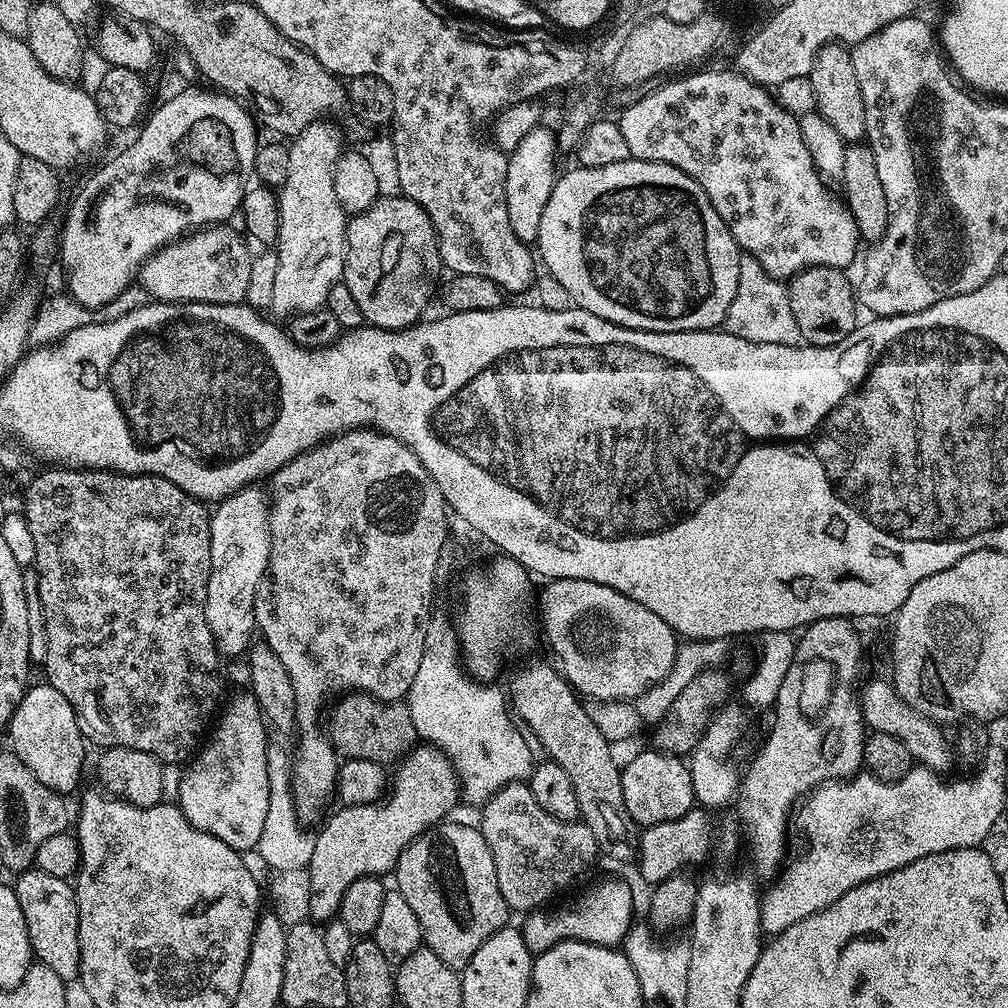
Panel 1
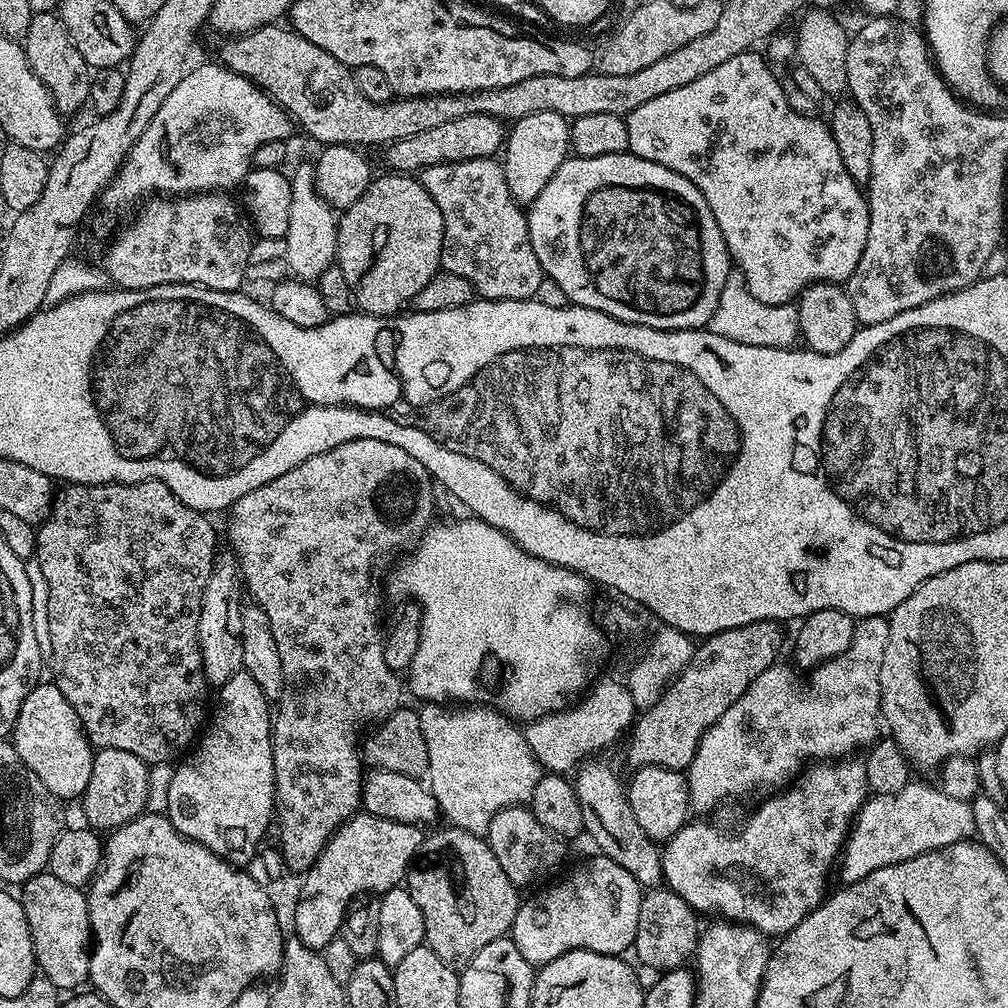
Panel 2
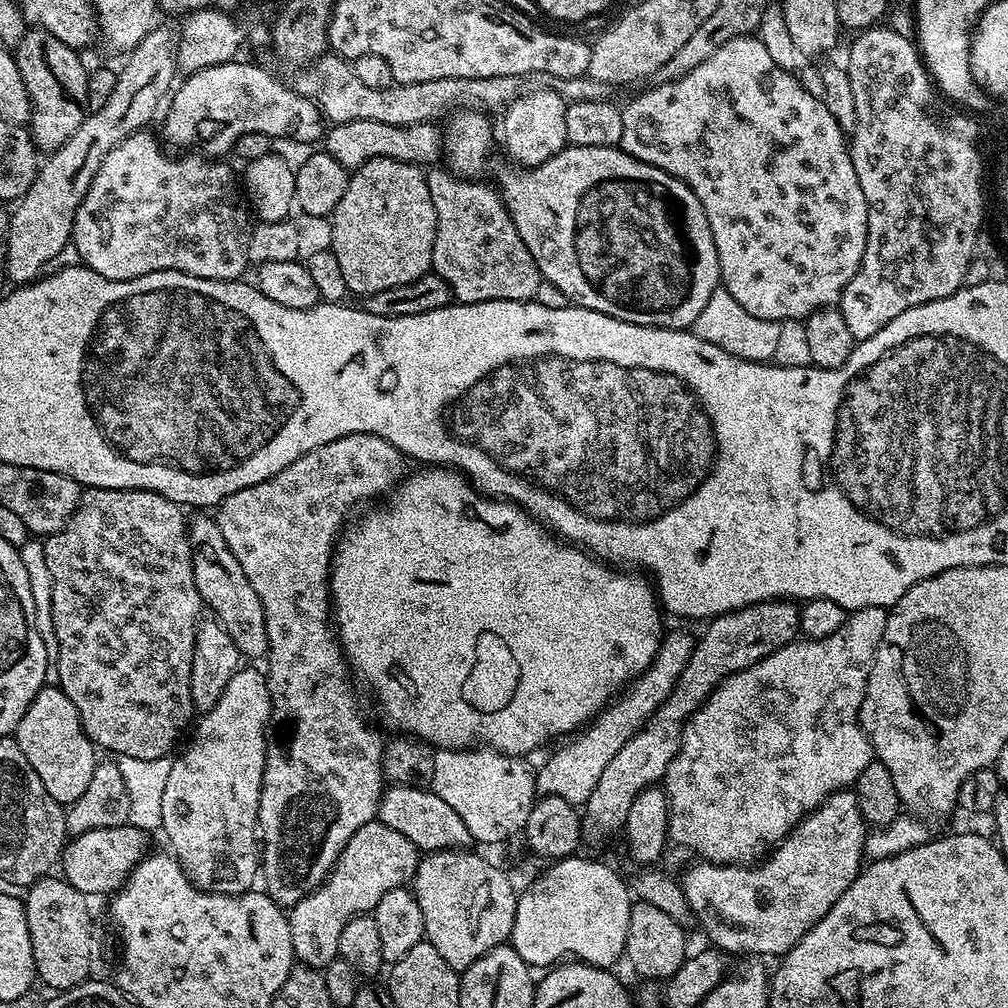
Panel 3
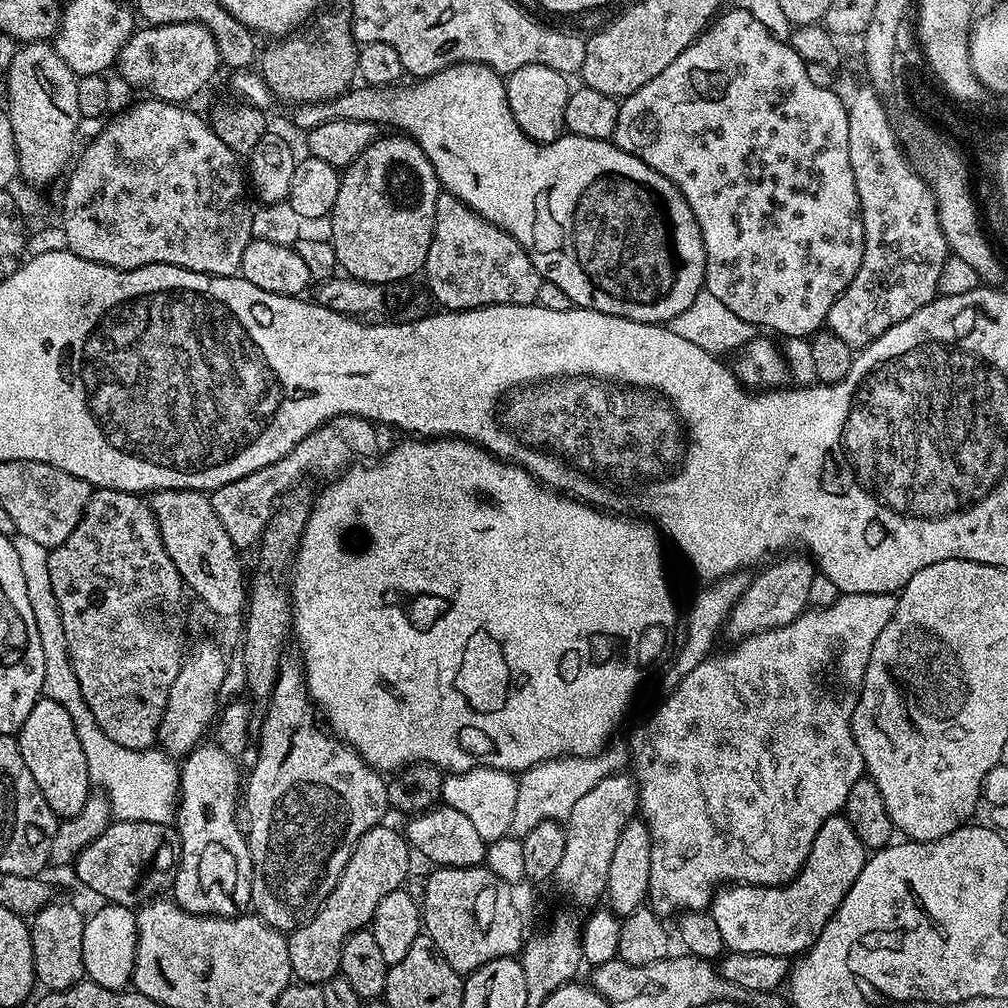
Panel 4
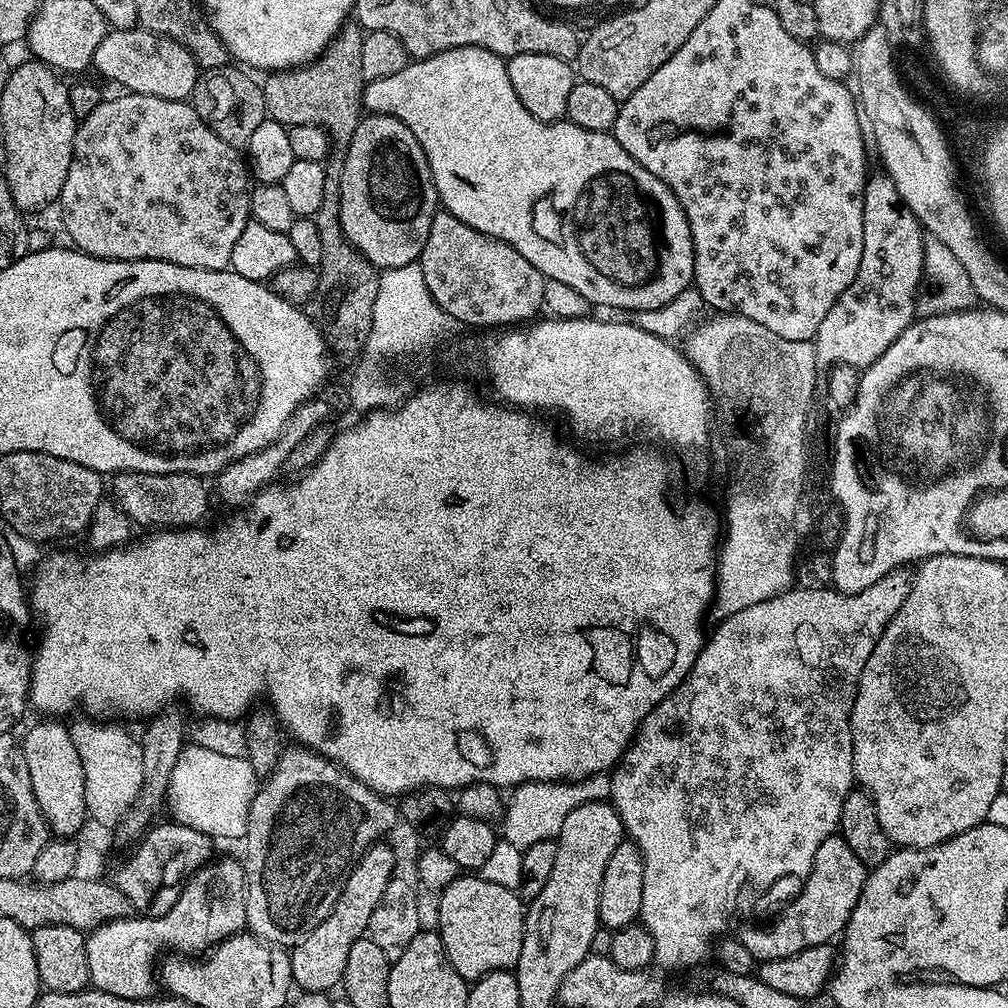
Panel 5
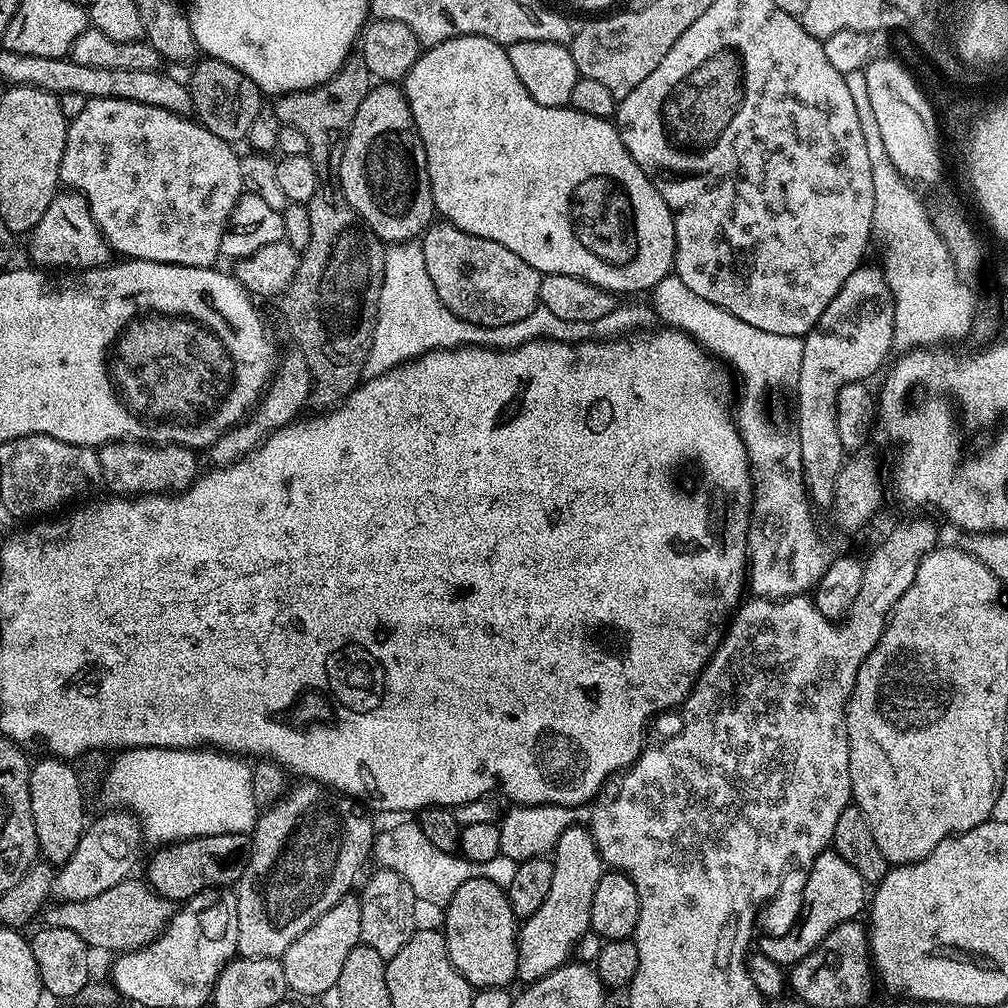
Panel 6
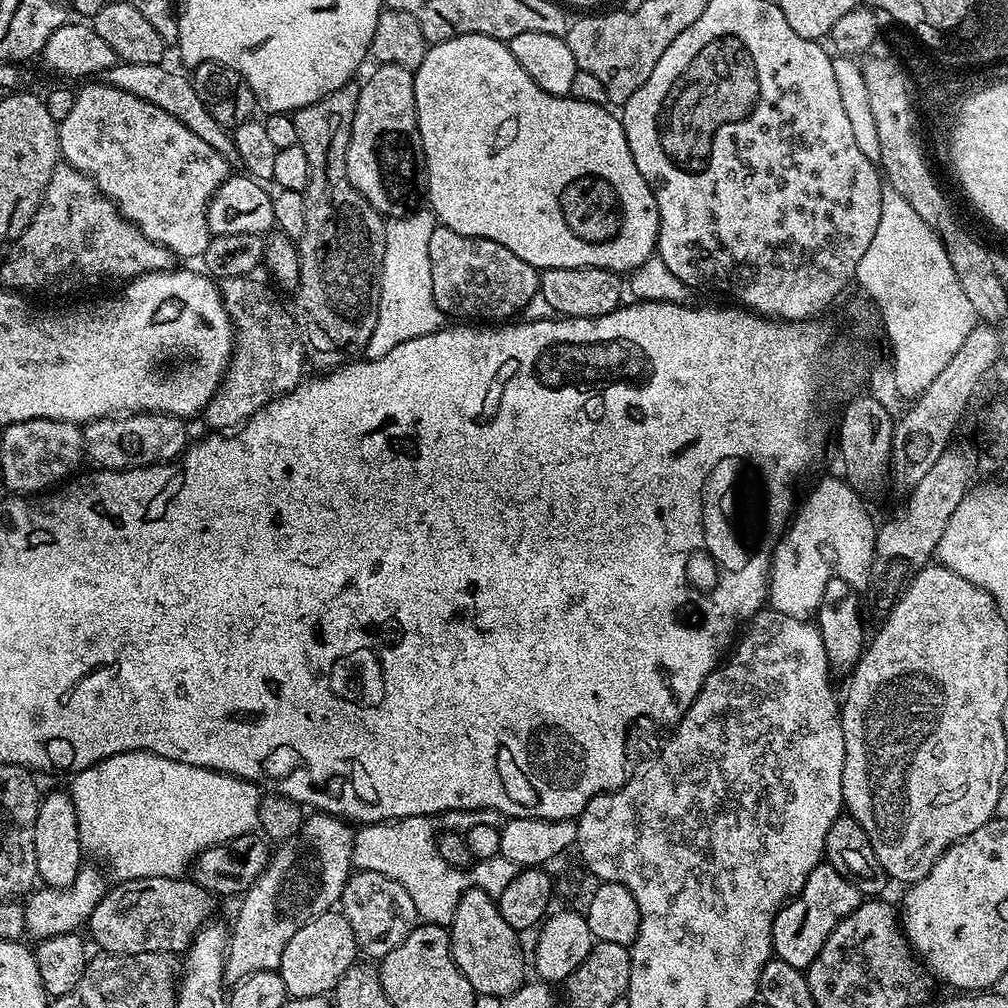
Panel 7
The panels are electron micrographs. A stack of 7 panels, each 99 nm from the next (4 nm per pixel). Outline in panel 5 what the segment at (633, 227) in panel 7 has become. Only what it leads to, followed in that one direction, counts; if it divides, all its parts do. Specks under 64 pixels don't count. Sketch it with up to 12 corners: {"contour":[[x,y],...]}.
{"contour":[[466,46],[367,81],[443,211],[589,305],[693,287],[678,198]]}

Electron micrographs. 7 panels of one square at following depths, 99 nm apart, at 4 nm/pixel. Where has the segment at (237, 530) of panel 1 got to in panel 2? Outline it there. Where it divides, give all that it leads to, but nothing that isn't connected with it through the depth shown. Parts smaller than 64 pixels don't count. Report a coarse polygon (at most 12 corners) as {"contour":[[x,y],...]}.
{"contour":[[221,551],[202,598],[204,676],[225,684],[244,667],[232,599],[242,571]]}

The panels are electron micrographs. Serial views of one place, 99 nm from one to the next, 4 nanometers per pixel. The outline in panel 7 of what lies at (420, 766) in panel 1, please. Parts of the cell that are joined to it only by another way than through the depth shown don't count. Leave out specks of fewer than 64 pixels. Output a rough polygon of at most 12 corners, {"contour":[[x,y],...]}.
{"contour":[[344,913],[318,914],[282,950],[289,997],[327,997],[357,963]]}

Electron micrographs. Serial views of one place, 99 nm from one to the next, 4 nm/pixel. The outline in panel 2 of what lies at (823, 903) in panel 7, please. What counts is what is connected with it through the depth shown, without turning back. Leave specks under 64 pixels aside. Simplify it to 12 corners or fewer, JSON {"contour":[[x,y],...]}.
{"contour":[[816,762],[733,836],[693,819],[660,853],[697,914],[786,936],[824,903],[870,795]]}

